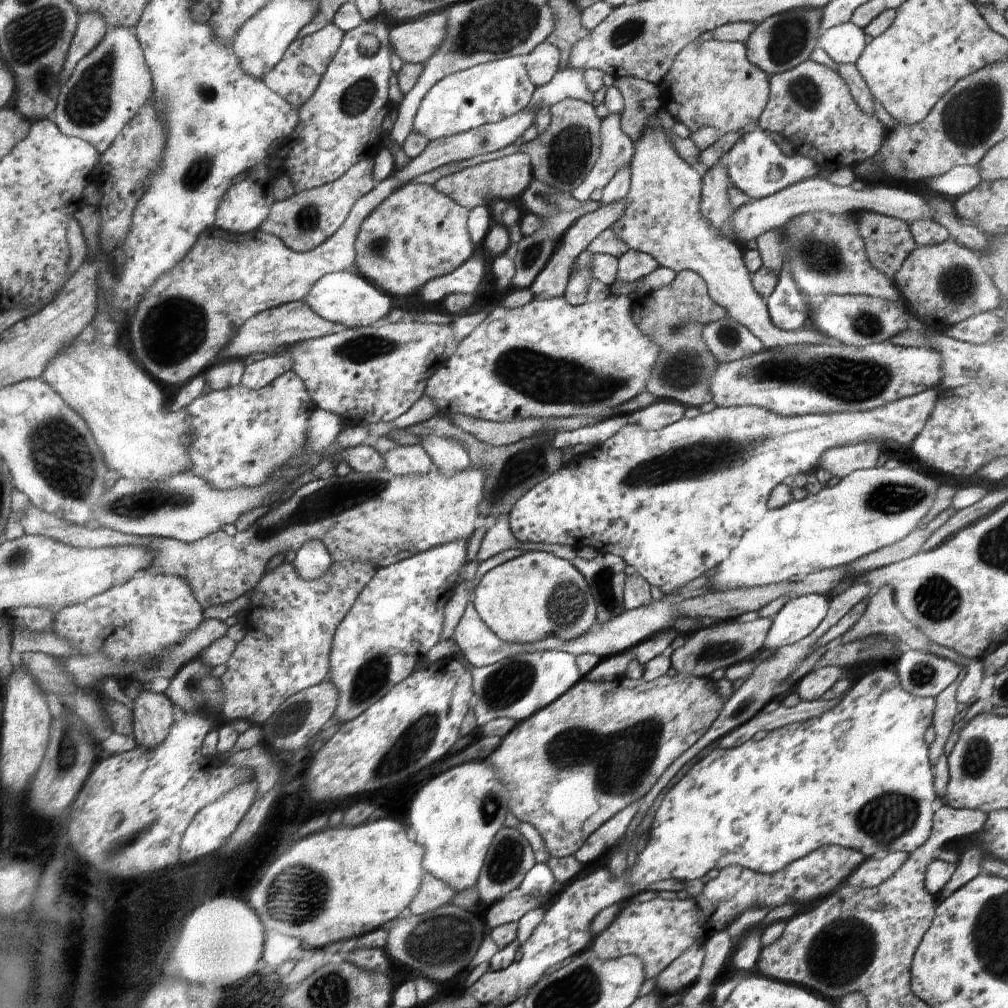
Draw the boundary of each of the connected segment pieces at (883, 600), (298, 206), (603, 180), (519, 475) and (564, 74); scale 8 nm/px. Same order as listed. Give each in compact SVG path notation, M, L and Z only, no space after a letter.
M888 584L875 586L866 606L862 618L841 636L843 644L878 634L878 636L896 636L904 648L929 652L932 642L896 608L892 586Z
M371 158L361 160L351 167L346 174L334 182L323 184L310 191L297 192L282 201L275 201L271 214L264 220L260 229L265 233L279 237L288 248L296 252L314 250L326 242L346 222L352 207L368 192L374 190L376 182L372 178L374 162Z
M620 114L606 116L602 121L602 150L600 151L599 159L596 160L595 166L592 167L584 182L578 188L575 188L571 195L580 202L586 202L595 188L603 188L602 206L608 206L608 204L614 204L618 200L624 200L631 183L630 162L632 162L632 156L635 155L635 144L633 142L623 128Z
M438 413L427 421L416 423L410 428L402 430L420 438L426 438L426 436L434 433L438 436L452 438L452 440L459 440L460 444L467 445L467 451L471 455L471 468L487 472L486 494L479 506L479 518L484 519L487 516L498 518L500 514L509 514L516 501L522 498L527 490L542 480L546 480L554 472L558 472L571 460L571 458L559 456L560 451L554 450L552 440L554 440L554 434L557 434L554 430L536 432L534 436L514 444L492 446L486 442L480 442L476 436L472 436L460 427L453 425L449 417Z
M571 67L563 68L550 83L535 87L534 98L531 99L527 107L551 107L566 98L583 100L586 104L597 104L594 94L588 90L588 86L584 82L584 70Z

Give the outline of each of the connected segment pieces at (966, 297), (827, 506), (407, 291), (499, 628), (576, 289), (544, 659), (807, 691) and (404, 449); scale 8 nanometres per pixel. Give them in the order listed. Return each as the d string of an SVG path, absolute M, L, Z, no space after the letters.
M953 241L917 246L893 280L902 293L901 304L907 313L924 324L933 325L939 332L968 317L988 311L998 312L1002 300L983 257Z
M902 463L893 469L874 467L855 470L843 479L834 480L817 494L809 493L804 500L794 500L784 508L767 510L756 526L748 528L746 536L730 552L728 558L711 573L714 575L713 590L722 592L732 588L754 588L787 582L796 574L806 576L828 568L846 567L879 548L899 543L911 534L920 518L926 516L926 512L934 504L938 487L936 480L920 473L918 468Z
M415 182L404 184L380 203L360 227L359 236L355 240L357 258L353 269L368 277L372 284L376 284L376 288L382 288L388 295L406 298L419 293L424 284L455 271L475 254L477 246L467 227L470 214L469 209L459 205L447 194L441 193L435 185Z
M528 551L496 565L474 590L474 608L482 622L510 644L534 644L556 636L572 640L589 631L596 620L593 593L572 561L544 551Z
M591 248L584 249L576 260L574 272L569 274L569 279L563 294L564 300L572 305L582 306L587 300L587 290L590 282L595 278L592 276L591 261L593 251Z
M556 650L524 652L491 665L475 667L476 704L473 708L476 722L481 727L500 717L518 722L528 719L570 691L583 677L576 657L572 653Z
M824 666L806 674L804 678L799 680L794 689L802 701L816 701L821 699L826 691L834 687L845 674L845 668Z
M421 444L396 446L383 455L385 466L393 475L428 474L433 467L432 460Z

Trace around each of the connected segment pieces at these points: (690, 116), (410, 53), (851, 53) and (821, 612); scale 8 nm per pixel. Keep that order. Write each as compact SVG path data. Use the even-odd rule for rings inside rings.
M694 40L675 56L671 70L657 87L661 94L660 110L663 108L690 132L699 131L702 127L715 128L719 134L751 130L758 126L760 115L770 102L770 76L751 63L747 56L747 45L738 41Z
M446 10L392 26L390 44L406 63L424 64L443 46L449 31Z
M852 21L837 24L819 35L818 46L837 64L855 64L866 50L864 35Z
M812 593L789 600L772 616L772 626L764 640L765 651L774 652L806 638L822 625L829 610L830 599L825 595Z

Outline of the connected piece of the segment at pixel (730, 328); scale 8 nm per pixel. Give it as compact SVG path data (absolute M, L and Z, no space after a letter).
M728 316L711 323L703 331L703 336L719 363L742 360L764 349L763 341L751 329Z

